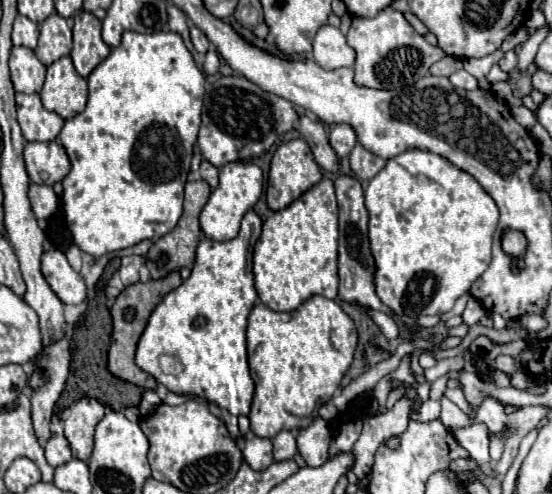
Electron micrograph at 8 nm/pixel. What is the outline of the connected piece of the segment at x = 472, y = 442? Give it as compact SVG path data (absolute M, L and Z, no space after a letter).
M474 422L472 426L466 428L456 428L454 438L468 450L468 454L482 466L484 476L490 476L490 456L488 456L488 446L490 446L490 436L488 436L488 426L484 422Z

